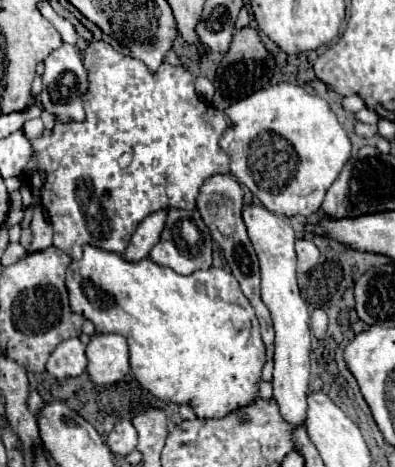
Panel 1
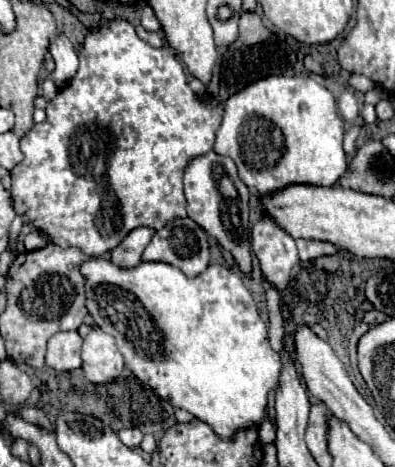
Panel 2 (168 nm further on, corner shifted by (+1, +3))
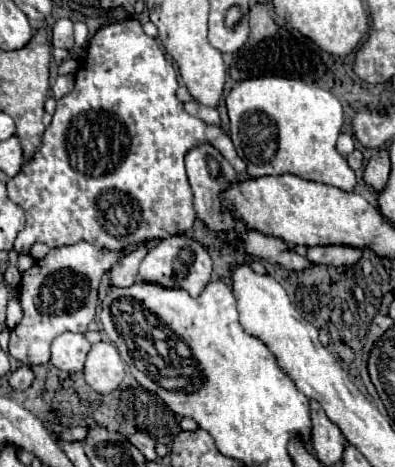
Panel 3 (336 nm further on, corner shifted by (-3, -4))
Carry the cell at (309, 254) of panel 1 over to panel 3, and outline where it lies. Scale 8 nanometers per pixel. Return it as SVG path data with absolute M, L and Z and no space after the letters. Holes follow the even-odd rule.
M329 245L329 247L309 247L307 249L307 259L315 265L351 265L361 257L361 249L353 247L343 247L343 245Z

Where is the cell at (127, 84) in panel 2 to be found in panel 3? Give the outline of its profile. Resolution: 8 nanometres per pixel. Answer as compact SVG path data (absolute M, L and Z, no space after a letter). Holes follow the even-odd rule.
M127 19L127 21L115 21L109 25L103 25L89 41L89 53L85 59L83 69L77 71L75 75L75 87L71 93L67 93L65 97L61 97L57 101L57 109L53 115L51 125L45 129L45 135L41 139L41 147L35 151L35 155L23 163L19 175L15 175L9 183L7 183L7 191L9 197L23 207L25 211L25 229L17 235L15 239L15 251L17 253L29 253L31 245L41 241L47 243L49 247L69 247L75 245L79 241L87 241L97 249L107 249L107 251L131 251L135 249L139 243L151 241L151 239L165 239L171 235L179 235L179 233L187 233L193 227L195 221L195 211L193 211L193 195L191 195L191 187L187 183L187 173L185 173L185 155L203 143L213 145L233 167L239 175L245 175L245 163L237 157L235 147L231 143L231 137L219 127L219 125L209 125L199 117L189 115L183 109L183 103L177 99L177 71L171 65L171 61L167 59L163 47L159 45L157 39L147 37L141 29L141 23L137 19Z

